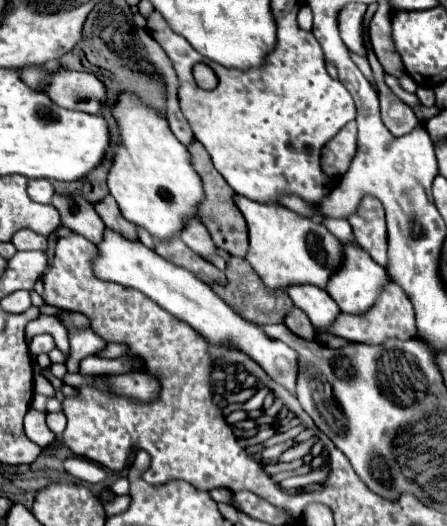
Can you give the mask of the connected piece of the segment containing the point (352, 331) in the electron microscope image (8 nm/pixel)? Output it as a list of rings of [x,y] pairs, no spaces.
[[[390,282],[388,288],[382,290],[380,298],[376,304],[366,312],[364,316],[348,316],[340,314],[338,320],[332,324],[332,328],[316,330],[316,332],[332,332],[336,336],[342,336],[352,342],[364,342],[364,344],[382,344],[386,338],[396,338],[396,340],[410,340],[416,334],[416,324],[414,324],[414,308],[402,288],[396,282]]]

